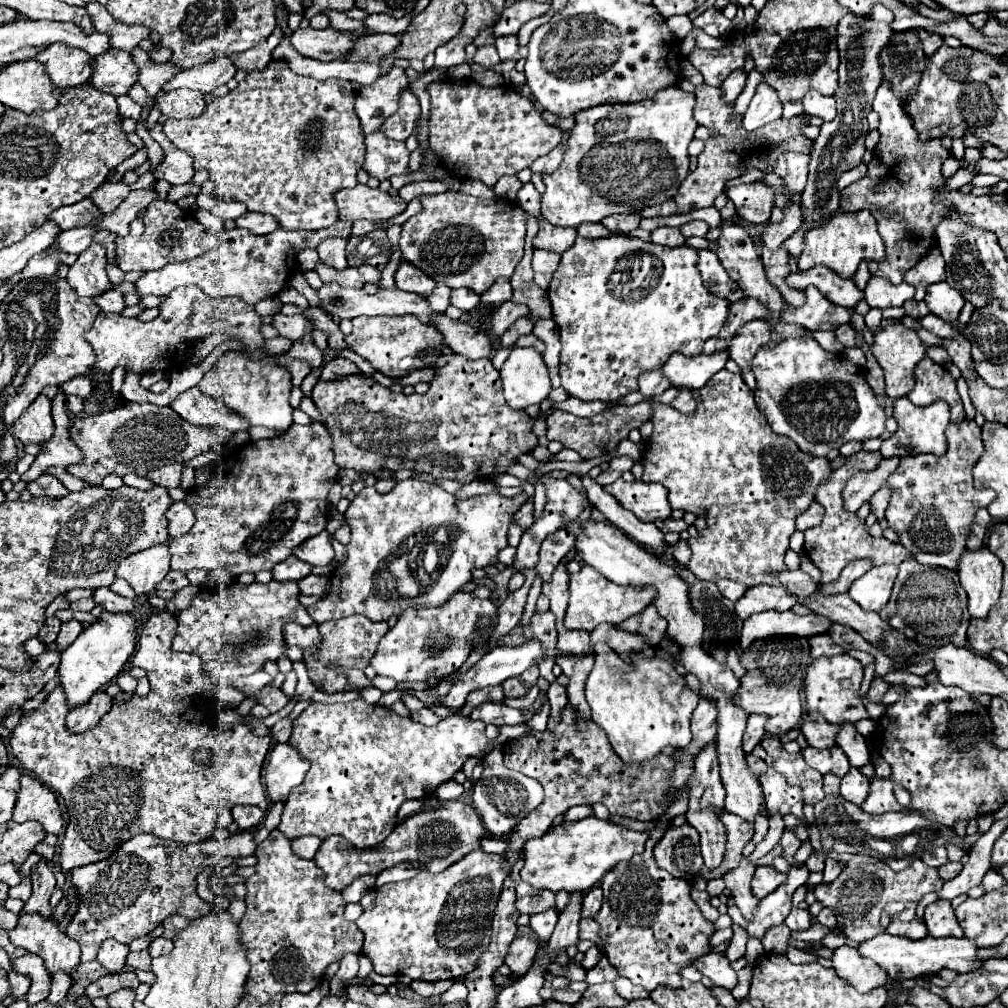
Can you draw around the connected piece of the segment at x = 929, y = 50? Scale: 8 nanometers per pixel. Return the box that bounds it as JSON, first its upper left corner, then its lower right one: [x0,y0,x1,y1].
[916,29,942,57]

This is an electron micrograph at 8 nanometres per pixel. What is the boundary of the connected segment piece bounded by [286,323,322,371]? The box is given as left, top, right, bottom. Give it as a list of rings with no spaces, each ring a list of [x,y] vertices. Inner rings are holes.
[[[308,323],[308,329],[306,329],[306,335],[298,341],[294,341],[292,349],[286,353],[290,359],[300,359],[300,361],[306,361],[310,363],[310,369],[316,371],[320,365],[322,365],[322,351],[314,345],[312,341],[312,323]]]

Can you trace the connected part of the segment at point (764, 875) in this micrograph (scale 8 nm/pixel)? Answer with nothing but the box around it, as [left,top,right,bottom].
[752,865,786,899]

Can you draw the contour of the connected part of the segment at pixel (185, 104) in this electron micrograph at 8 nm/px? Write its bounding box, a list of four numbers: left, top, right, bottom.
[158,89,206,119]

